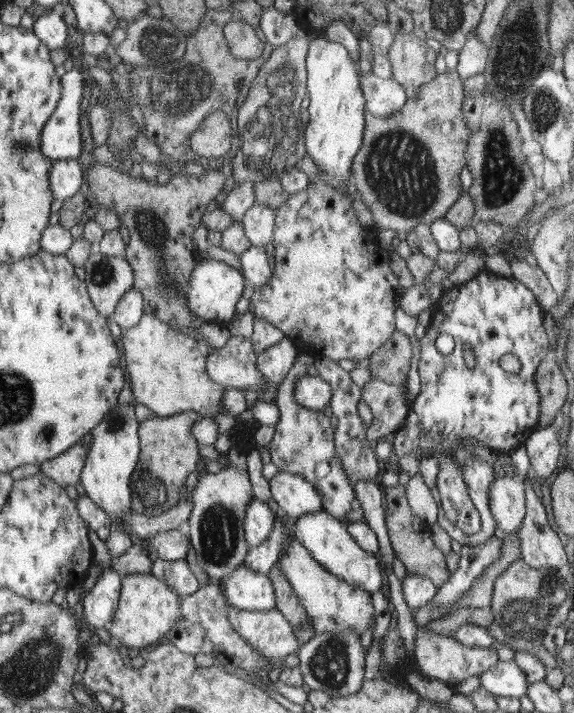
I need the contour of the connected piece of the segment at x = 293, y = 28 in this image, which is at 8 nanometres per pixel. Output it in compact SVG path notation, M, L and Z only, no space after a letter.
M274 6L263 9L259 28L265 34L265 40L273 47L280 47L291 39L300 26L294 13L283 13Z

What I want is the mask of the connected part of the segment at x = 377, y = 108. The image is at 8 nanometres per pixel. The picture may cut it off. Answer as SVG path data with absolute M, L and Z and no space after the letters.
M359 74L360 82L362 82L364 97L367 100L366 108L380 118L390 118L394 114L399 113L407 100L404 88L393 78L384 80L372 74Z

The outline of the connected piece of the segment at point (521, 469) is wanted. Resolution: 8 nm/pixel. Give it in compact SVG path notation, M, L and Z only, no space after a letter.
M525 442L511 450L509 455L517 470L510 478L493 480L488 491L488 503L497 529L512 534L519 532L527 514L524 478L530 472L531 464Z

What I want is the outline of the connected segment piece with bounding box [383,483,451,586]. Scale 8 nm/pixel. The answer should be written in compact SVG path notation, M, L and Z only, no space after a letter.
M398 483L393 487L383 488L383 491L384 500L386 500L385 522L387 532L398 560L403 562L408 573L428 577L435 581L436 585L442 586L451 574L447 568L444 554L434 545L430 526L413 513L404 485Z

